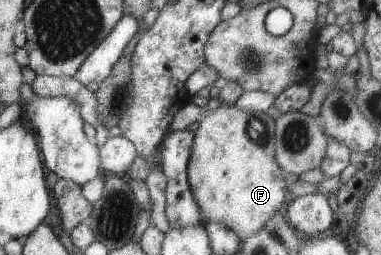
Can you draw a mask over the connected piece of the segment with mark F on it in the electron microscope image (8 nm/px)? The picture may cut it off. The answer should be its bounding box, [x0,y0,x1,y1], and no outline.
[186,103,289,239]

